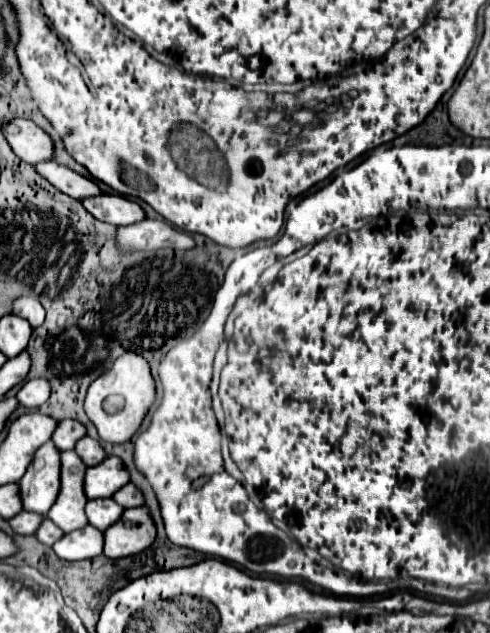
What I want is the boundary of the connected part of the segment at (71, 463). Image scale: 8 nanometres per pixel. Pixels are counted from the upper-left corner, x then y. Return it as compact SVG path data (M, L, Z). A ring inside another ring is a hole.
M73 450L61 452L61 490L55 504L49 508L47 518L63 532L73 532L87 526L83 512L87 504L81 484L83 476L85 464L81 462L81 458Z

